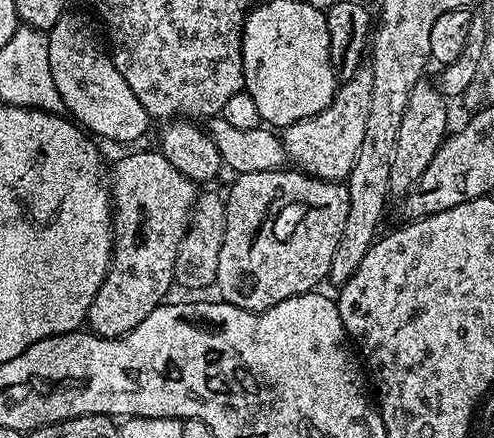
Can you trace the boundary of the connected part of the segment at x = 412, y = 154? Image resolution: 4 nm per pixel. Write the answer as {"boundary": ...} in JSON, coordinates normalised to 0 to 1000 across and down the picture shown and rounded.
{"boundary":[[[852,180],[830,208],[830,228],[822,233],[822,253],[814,253],[814,290],[806,290],[806,326],[798,326],[798,363],[789,372],[789,427],[794,441],[816,445],[840,422],[854,390],[870,381],[870,363],[887,345],[911,301],[907,288],[907,240],[897,212],[866,180]]]}

